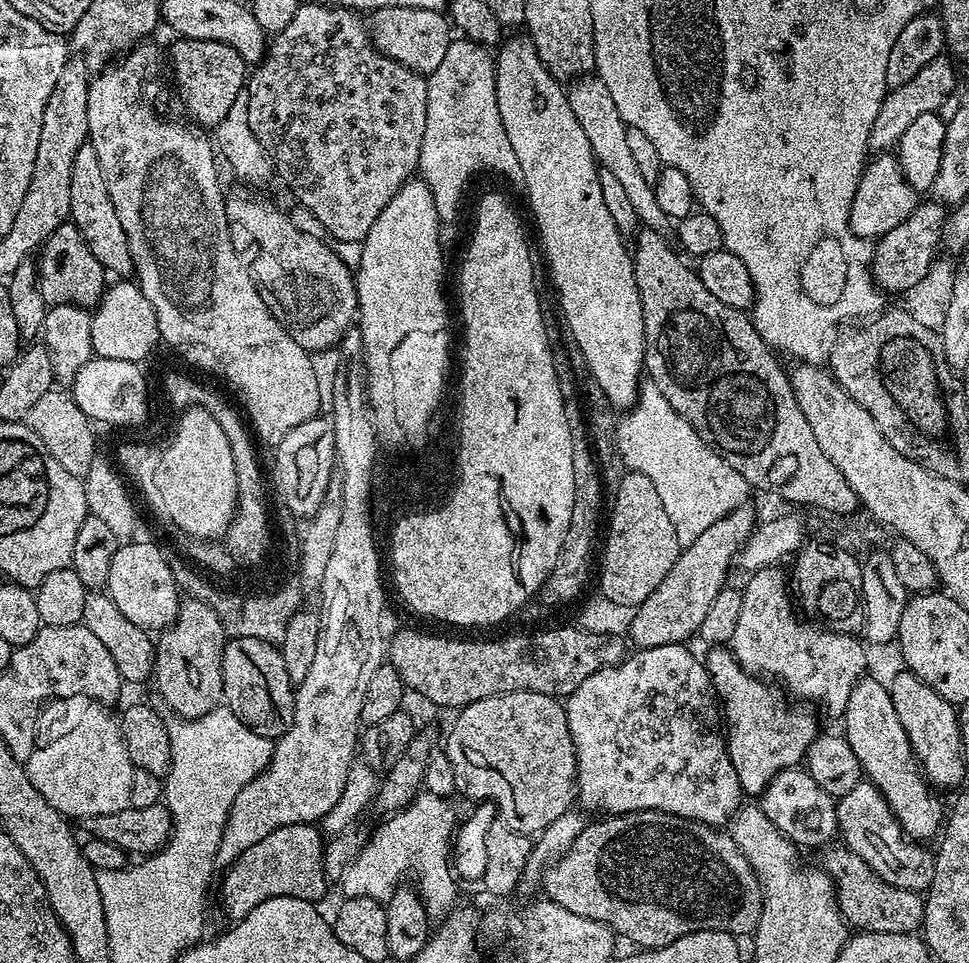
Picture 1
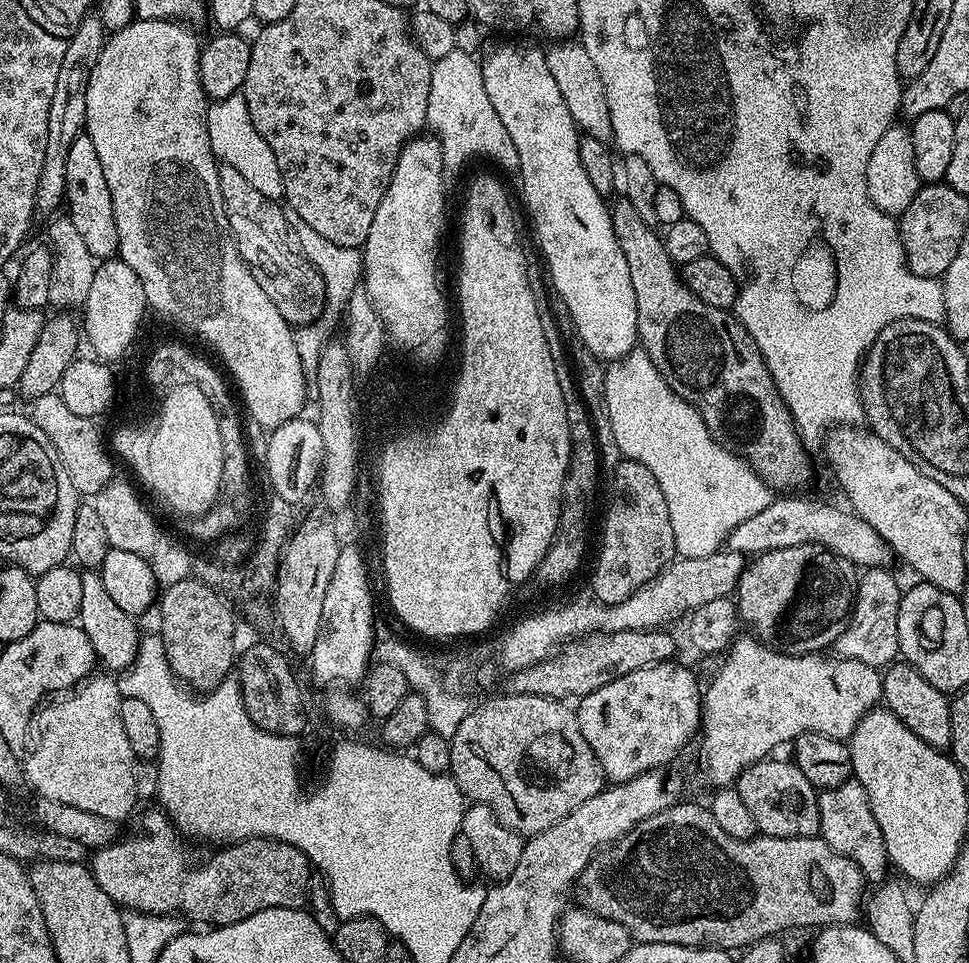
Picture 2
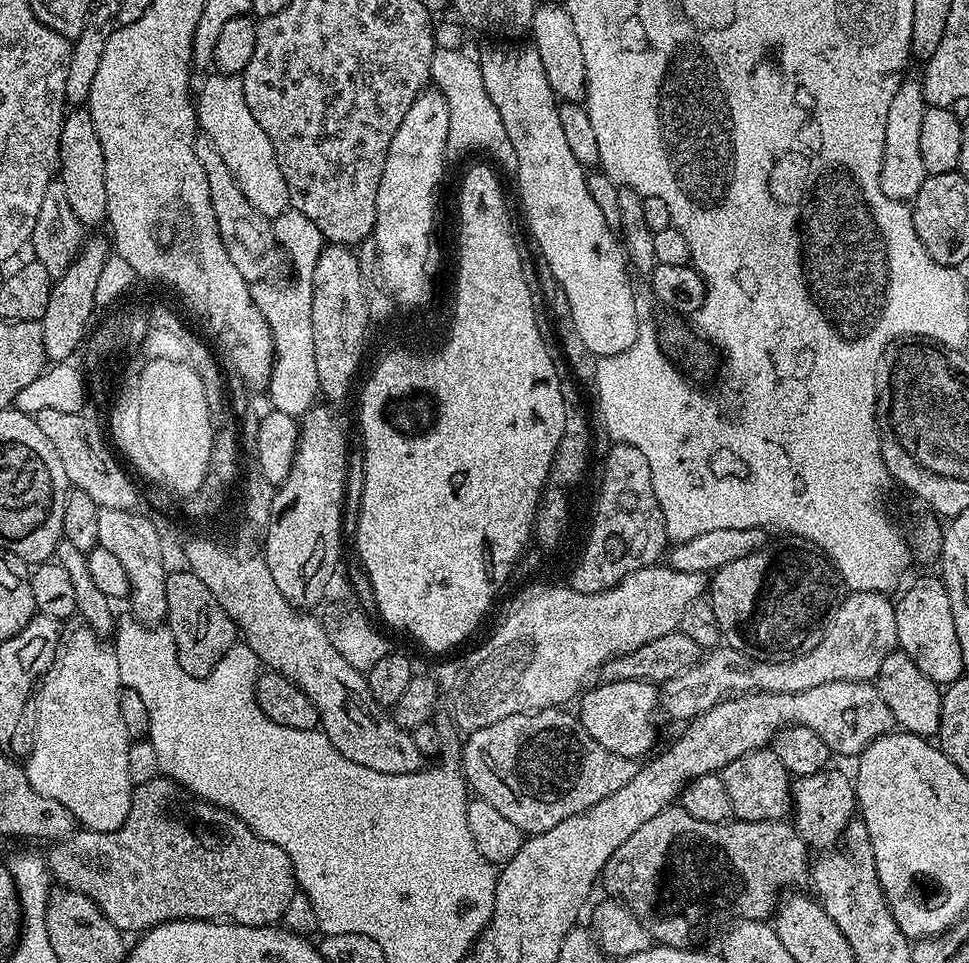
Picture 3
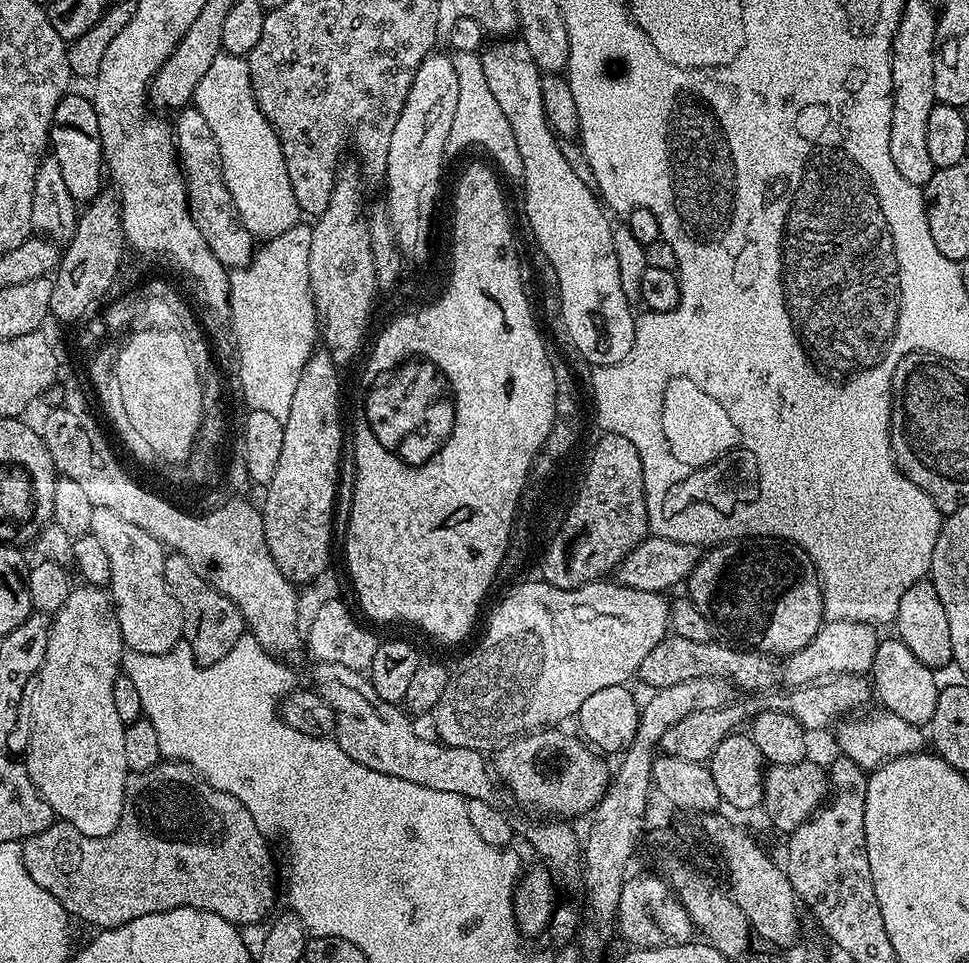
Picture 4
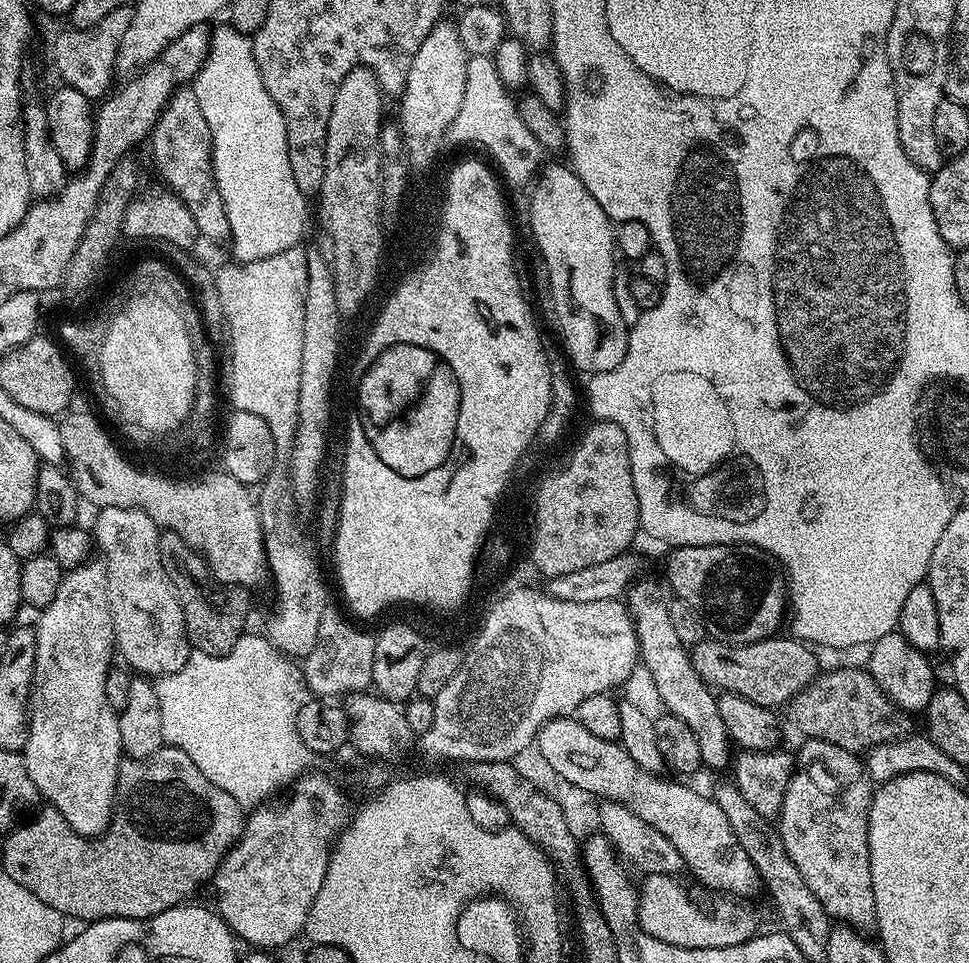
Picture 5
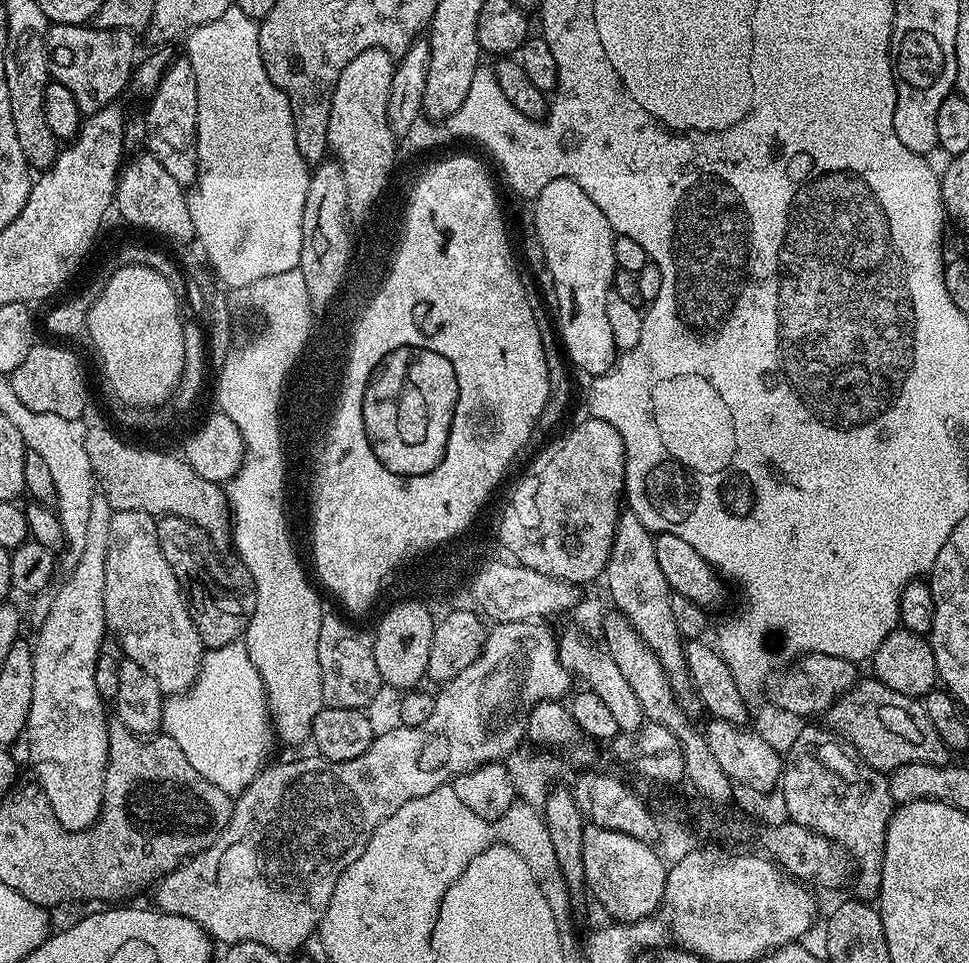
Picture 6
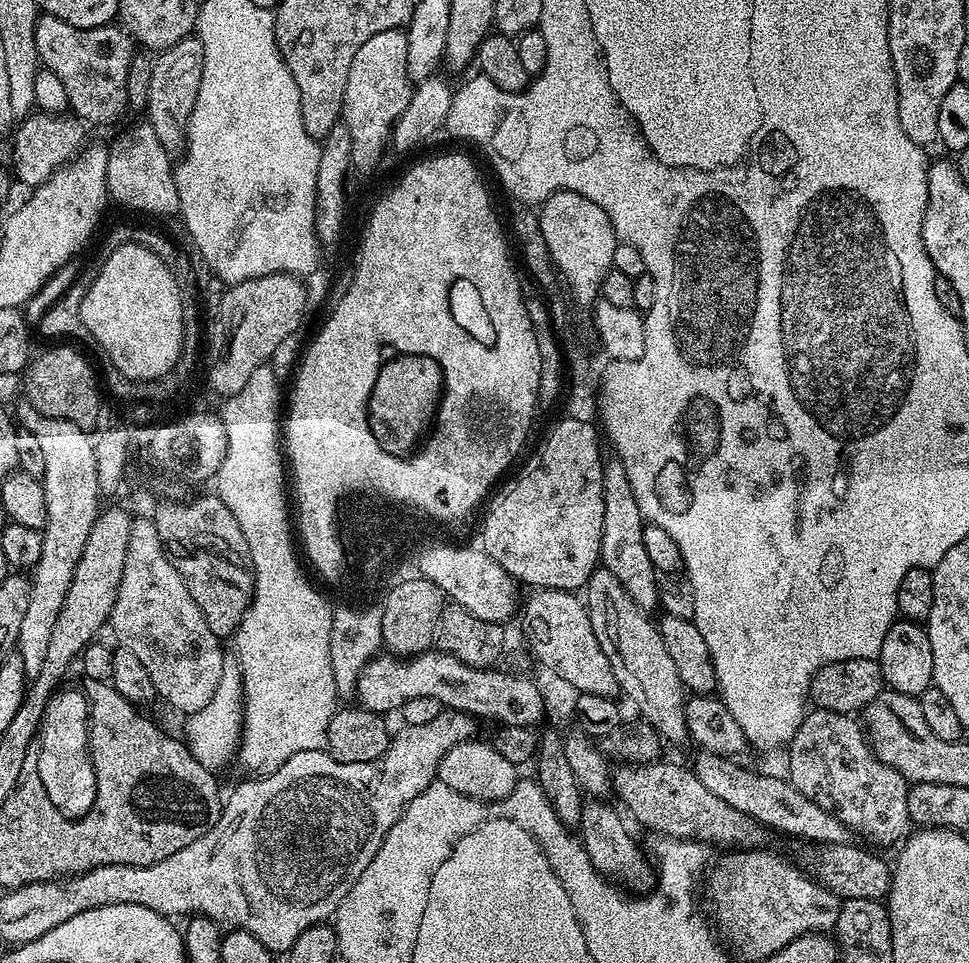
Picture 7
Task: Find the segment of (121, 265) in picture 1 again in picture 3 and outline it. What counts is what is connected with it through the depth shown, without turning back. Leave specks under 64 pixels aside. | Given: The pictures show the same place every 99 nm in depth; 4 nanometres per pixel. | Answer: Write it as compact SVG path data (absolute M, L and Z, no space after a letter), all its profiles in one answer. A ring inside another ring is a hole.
M76 106L65 115L60 135L60 163L58 178L66 186L66 198L74 210L74 218L83 224L85 229L96 230L108 219L106 202L106 162L102 154L102 142L94 130L87 107Z

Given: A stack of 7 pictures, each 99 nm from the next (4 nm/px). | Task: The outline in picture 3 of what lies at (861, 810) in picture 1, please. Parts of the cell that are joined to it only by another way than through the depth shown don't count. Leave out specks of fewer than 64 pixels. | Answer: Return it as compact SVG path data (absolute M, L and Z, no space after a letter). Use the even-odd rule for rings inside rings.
M835 766L823 768L818 774L806 774L792 780L792 811L790 813L791 823L796 832L802 837L809 849L832 850L841 843L848 824L857 815L858 805L856 802L856 786L851 775L839 772Z

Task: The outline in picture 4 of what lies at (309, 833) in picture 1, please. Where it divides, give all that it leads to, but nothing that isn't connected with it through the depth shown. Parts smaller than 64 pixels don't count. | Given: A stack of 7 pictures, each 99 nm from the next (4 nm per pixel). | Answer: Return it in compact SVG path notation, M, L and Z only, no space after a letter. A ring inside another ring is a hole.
M165 759L155 764L150 778L156 781L154 804L136 800L132 793L135 781L129 778L124 787L122 818L118 818L118 826L102 838L83 836L69 824L54 822L42 830L42 834L23 841L22 858L26 870L30 870L30 878L34 878L42 890L54 894L69 917L76 919L77 916L93 924L96 930L117 928L134 918L175 908L197 908L218 914L237 926L267 921L268 911L276 904L276 868L268 850L269 841L254 818L250 818L250 810L246 810L238 798L218 790L190 765L178 760Z

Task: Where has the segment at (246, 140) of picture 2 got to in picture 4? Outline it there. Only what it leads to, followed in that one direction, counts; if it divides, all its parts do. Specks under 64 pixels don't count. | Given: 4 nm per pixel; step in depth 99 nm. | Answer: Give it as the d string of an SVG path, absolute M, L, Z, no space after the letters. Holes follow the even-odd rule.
M222 50L206 69L202 82L198 82L194 107L200 111L202 118L206 118L206 122L210 122L210 130L214 130L214 138L222 154L224 185L230 190L230 198L234 198L234 206L238 210L240 221L244 223L244 231L253 237L271 238L290 230L290 226L301 219L302 213L294 198L294 186L290 186L290 174L286 174L286 162L278 134L262 114L252 93L247 59Z

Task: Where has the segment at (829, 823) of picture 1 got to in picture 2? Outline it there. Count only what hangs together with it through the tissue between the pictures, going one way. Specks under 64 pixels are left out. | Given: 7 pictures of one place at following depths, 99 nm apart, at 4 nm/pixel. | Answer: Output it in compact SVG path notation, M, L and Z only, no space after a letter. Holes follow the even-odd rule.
M769 758L752 764L736 780L734 787L738 794L742 794L743 804L750 810L757 829L765 836L798 838L817 835L820 830L818 790L791 759L775 759Z

